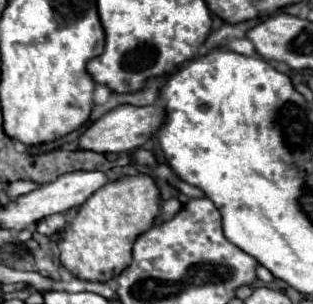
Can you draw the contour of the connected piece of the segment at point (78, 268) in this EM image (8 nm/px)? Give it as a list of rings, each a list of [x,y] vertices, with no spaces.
[[[149,174],[121,176],[93,192],[79,208],[71,226],[59,240],[59,260],[81,280],[107,282],[131,264],[131,248],[137,236],[147,232],[161,206],[161,192]]]

